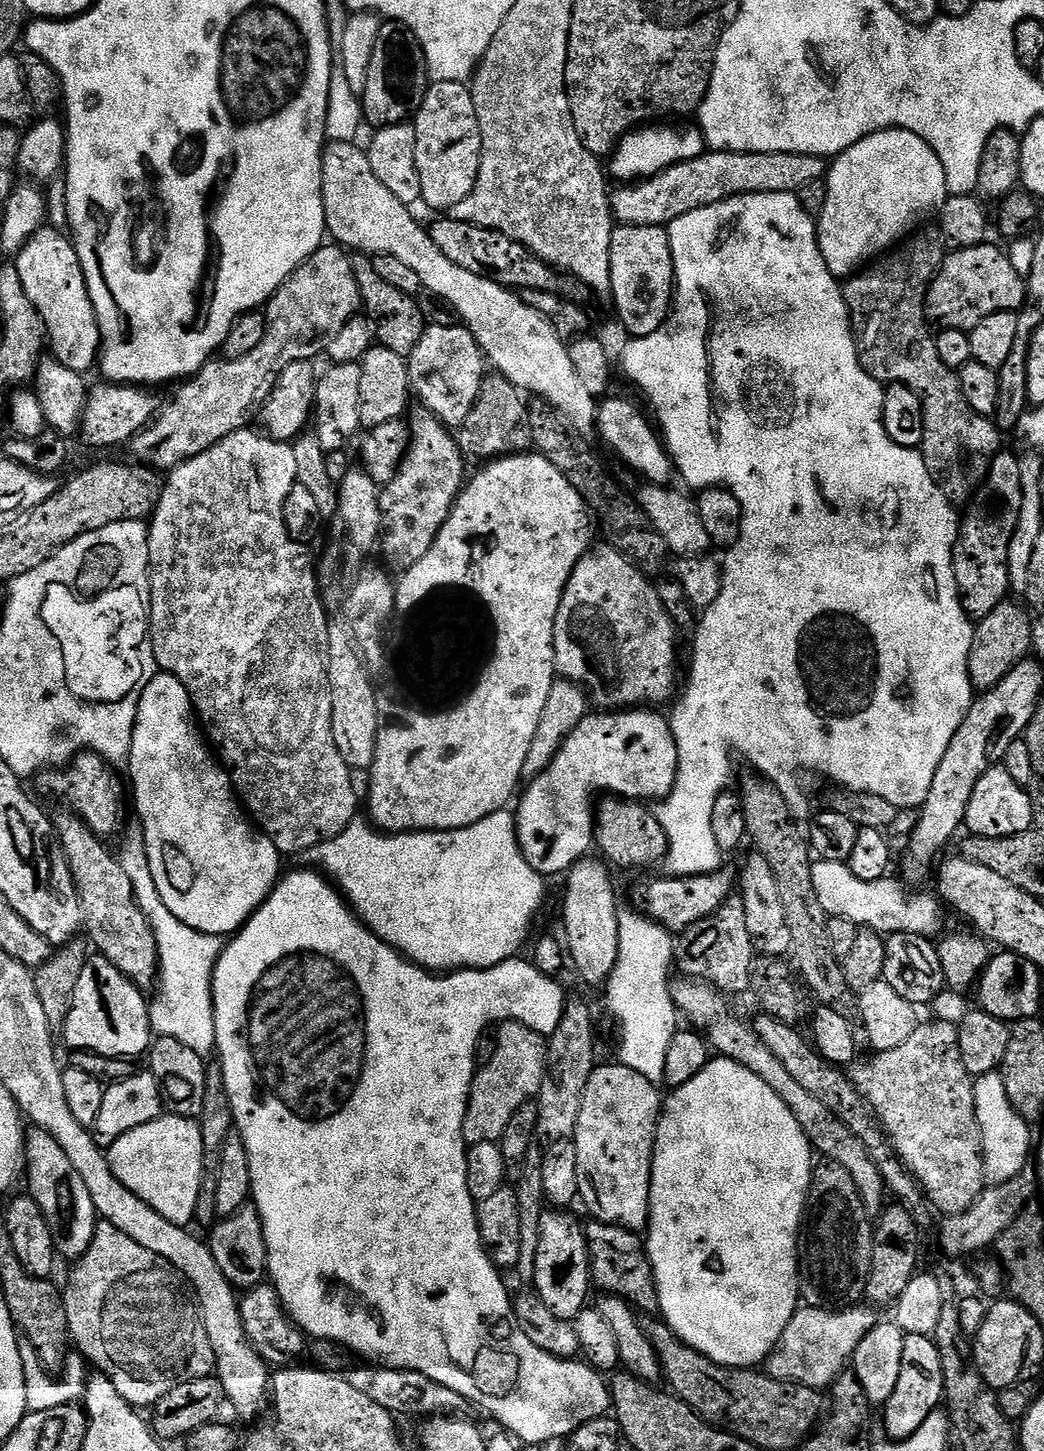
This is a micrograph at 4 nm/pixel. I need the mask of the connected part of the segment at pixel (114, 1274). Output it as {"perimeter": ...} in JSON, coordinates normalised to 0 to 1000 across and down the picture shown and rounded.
{"perimeter":[[[96,841],[82,864],[66,874],[69,875],[65,877],[65,886],[60,886],[59,890],[68,926],[87,942],[88,940],[92,942],[89,943],[95,948],[109,952],[109,958],[113,958],[123,968],[141,971],[163,961],[167,955],[204,948],[207,937],[201,922],[197,922],[197,914],[193,914],[192,902],[188,901],[180,883],[159,867],[151,867],[151,864],[117,850],[113,845]]]}

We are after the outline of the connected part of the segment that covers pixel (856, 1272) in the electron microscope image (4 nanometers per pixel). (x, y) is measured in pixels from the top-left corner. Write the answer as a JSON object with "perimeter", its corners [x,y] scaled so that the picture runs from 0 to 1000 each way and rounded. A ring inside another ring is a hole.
{"perimeter":[[[802,799],[785,801],[778,806],[772,837],[764,855],[766,861],[766,892],[775,901],[802,904],[828,896],[835,866],[836,841],[828,832],[814,806]]]}

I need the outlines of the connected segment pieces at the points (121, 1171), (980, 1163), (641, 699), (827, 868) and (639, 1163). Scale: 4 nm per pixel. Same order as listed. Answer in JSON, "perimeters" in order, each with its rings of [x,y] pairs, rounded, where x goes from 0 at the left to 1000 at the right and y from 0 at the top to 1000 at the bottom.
{"perimeters":[[[[158,768],[125,782],[117,782],[109,787],[102,796],[113,815],[121,817],[140,831],[151,834],[159,842],[177,845],[189,840],[191,819],[196,813],[197,800],[195,799],[193,779],[188,772]]],[[[893,703],[890,706],[878,705],[875,713],[856,724],[839,725],[836,731],[821,730],[811,737],[811,742],[822,754],[839,767],[851,785],[862,800],[870,804],[887,825],[901,839],[918,838],[927,835],[929,831],[943,822],[943,790],[941,779],[935,773],[933,762],[933,743],[921,735],[921,726],[918,724],[918,708],[908,703]]],[[[579,376],[576,380],[565,379],[550,391],[540,405],[538,415],[534,418],[533,431],[531,431],[531,451],[533,451],[533,462],[539,468],[549,469],[551,471],[558,473],[565,478],[565,482],[575,489],[601,489],[602,488],[615,488],[618,487],[632,487],[640,482],[643,483],[648,477],[648,438],[649,433],[636,417],[636,412],[631,405],[624,402],[622,398],[614,394],[612,390],[605,388],[601,383],[590,380],[585,376]]],[[[787,592],[779,595],[778,604],[780,616],[784,616],[784,622],[787,622],[787,627],[791,627],[795,633],[810,633],[824,640],[834,640],[836,642],[844,644],[867,642],[897,646],[905,642],[905,626],[901,621],[896,617],[884,618],[881,613],[871,614],[861,606],[858,607],[854,606],[855,605],[848,605],[841,608],[826,608],[826,605],[814,602],[811,595]]],[[[593,732],[576,733],[565,740],[565,746],[561,746],[561,754],[557,754],[557,765],[554,765],[554,776],[550,785],[554,793],[555,826],[557,830],[559,827],[567,841],[587,844],[610,850],[620,847],[625,796],[634,766],[632,752],[629,748],[615,743],[615,740],[610,740],[608,737],[603,737]]]]}

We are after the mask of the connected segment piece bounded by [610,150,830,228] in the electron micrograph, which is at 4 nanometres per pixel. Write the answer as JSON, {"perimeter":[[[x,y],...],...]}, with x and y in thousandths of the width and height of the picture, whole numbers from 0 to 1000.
{"perimeter":[[[675,103],[669,109],[661,112],[653,112],[634,117],[629,121],[622,121],[619,124],[599,126],[594,130],[585,133],[586,147],[591,155],[630,156],[636,157],[645,154],[653,147],[661,147],[665,145],[672,145],[676,142],[684,142],[693,138],[715,134],[765,134],[768,128],[775,125],[790,123],[795,115],[794,111],[788,110],[785,106],[768,106],[767,105],[688,105]]]}

